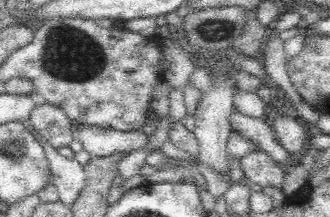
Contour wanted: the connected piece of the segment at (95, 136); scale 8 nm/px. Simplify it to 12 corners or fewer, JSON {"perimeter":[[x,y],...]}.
{"perimeter":[[73,129],[90,156],[128,156],[151,146],[143,132]]}

